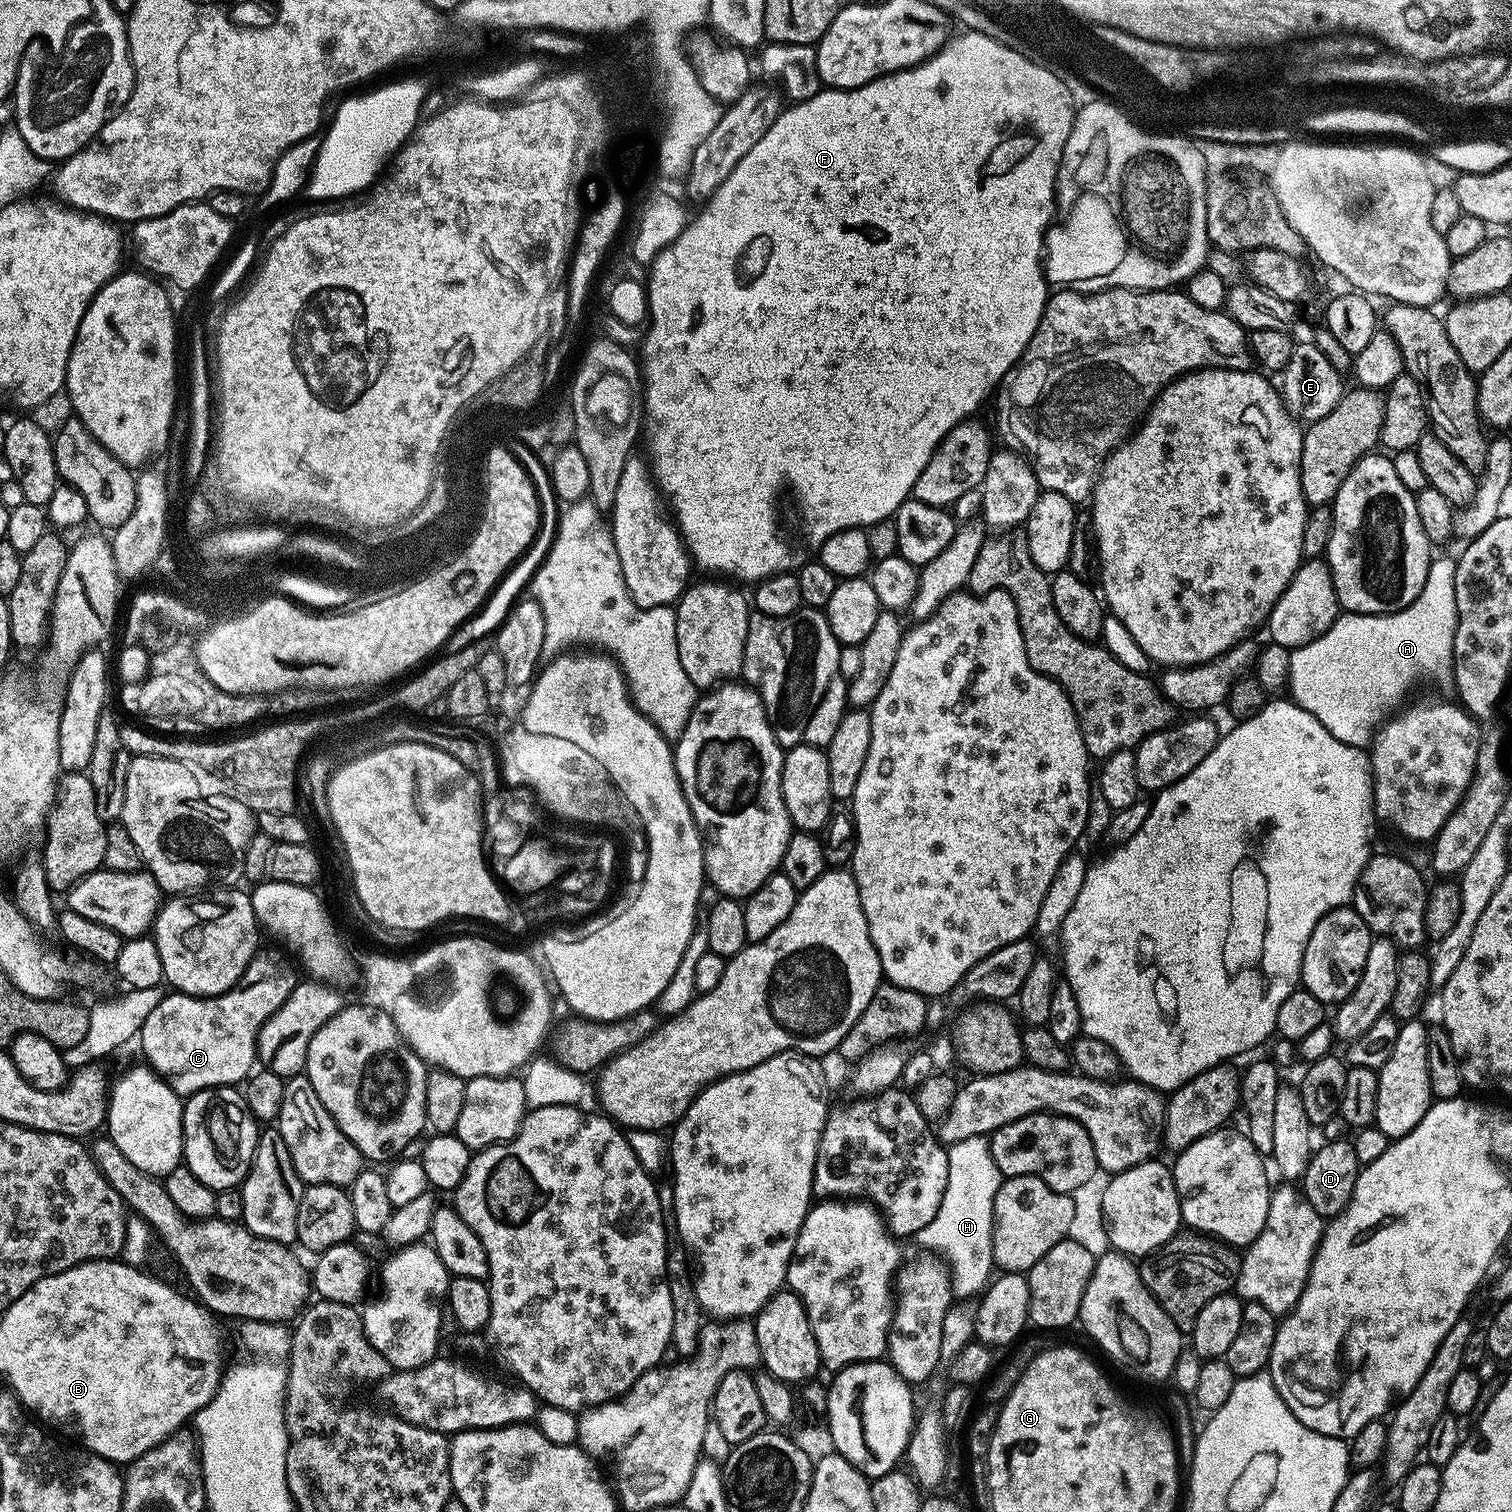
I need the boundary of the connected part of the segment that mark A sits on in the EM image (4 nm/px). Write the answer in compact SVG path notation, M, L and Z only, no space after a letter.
M1437 555L1435 559L1433 559L1432 565L1428 568L1426 586L1422 586L1422 594L1418 594L1418 598L1414 598L1414 602L1410 602L1410 606L1406 606L1401 612L1387 612L1384 616L1363 616L1357 612L1341 614L1336 617L1336 620L1330 626L1330 630L1326 630L1326 634L1322 634L1317 640L1310 642L1306 646L1291 649L1292 657L1290 658L1290 674L1288 675L1291 699L1310 714L1314 714L1314 718L1318 718L1318 722L1322 722L1322 726L1326 726L1326 730L1330 730L1330 734L1334 734L1334 738L1338 738L1342 742L1346 742L1355 748L1367 749L1369 745L1372 744L1381 725L1397 711L1395 708L1403 702L1404 695L1406 695L1419 680L1445 679L1447 681L1449 677L1451 677L1452 651L1454 650L1454 634L1456 633L1456 599L1454 598L1455 573L1456 560L1453 559L1453 557Z

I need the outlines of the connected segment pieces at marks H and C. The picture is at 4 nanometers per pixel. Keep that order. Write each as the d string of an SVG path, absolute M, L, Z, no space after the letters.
M988 1136L966 1138L948 1148L946 1194L942 1194L942 1206L938 1206L934 1222L919 1232L918 1240L928 1247L925 1249L936 1251L946 1259L952 1274L952 1290L957 1297L975 1297L993 1275L992 1211L1001 1183Z
M279 947L266 948L257 951L256 957L246 966L242 978L229 992L220 996L188 996L185 992L172 990L169 996L168 993L161 995L158 1006L150 1010L150 1018L146 1018L139 1030L138 1045L148 1059L145 1060L147 1067L167 1082L177 1096L187 1098L207 1088L236 1086L247 1080L253 1071L258 1060L256 1036L261 1026L279 1010L282 1002L286 1002L298 983L293 961Z

